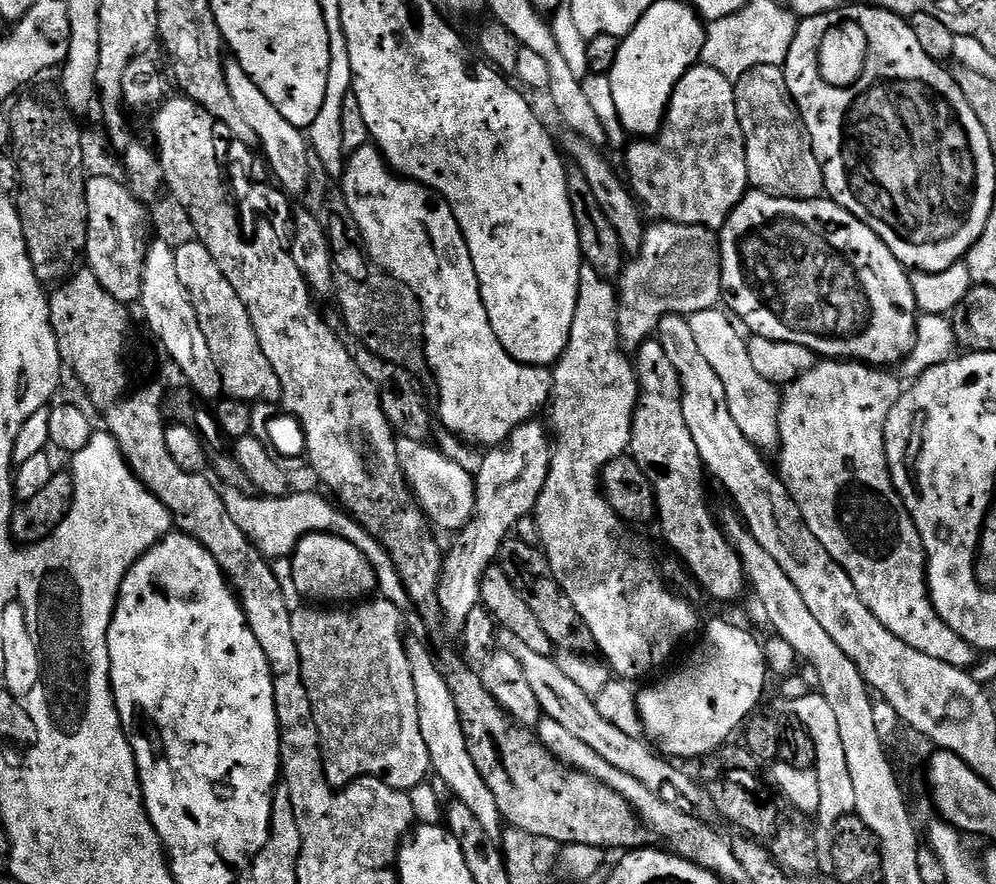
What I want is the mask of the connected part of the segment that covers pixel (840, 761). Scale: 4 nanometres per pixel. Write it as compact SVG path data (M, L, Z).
M819 692L804 694L788 700L778 698L774 702L774 708L775 713L780 714L782 711L794 716L792 718L803 725L810 734L816 750L815 771L820 786L820 808L816 813L816 819L819 820L822 827L828 828L828 830L835 829L842 817L855 813L857 806L854 782L851 781L850 768L846 761L846 750L843 749L842 734L839 733L835 711Z

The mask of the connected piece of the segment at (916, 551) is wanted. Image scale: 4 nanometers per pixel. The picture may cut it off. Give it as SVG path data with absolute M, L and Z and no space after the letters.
M832 358L827 362L819 363L814 370L802 374L802 378L787 385L783 389L780 402L780 442L778 445L780 468L778 464L778 475L790 490L798 510L802 510L802 518L806 522L806 526L810 526L814 538L818 538L818 542L822 542L822 546L826 546L830 558L834 558L834 562L838 562L838 566L842 566L842 570L846 570L846 574L850 574L862 602L866 602L866 606L870 606L874 618L878 618L878 622L882 622L882 626L886 626L886 630L890 630L892 634L898 634L898 638L902 638L902 642L906 642L906 646L914 646L914 650L922 650L922 654L930 654L930 658L938 658L938 662L946 662L955 668L968 670L977 663L977 649L971 648L963 638L954 634L954 630L942 620L936 612L936 607L932 604L932 598L928 595L928 570L924 543L918 534L918 526L912 521L911 514L906 510L904 499L901 498L894 486L892 471L888 468L884 431L886 430L886 422L890 418L890 410L894 410L902 391L902 385L888 372L891 371L881 370L879 367L869 366L863 362L841 362L839 359Z

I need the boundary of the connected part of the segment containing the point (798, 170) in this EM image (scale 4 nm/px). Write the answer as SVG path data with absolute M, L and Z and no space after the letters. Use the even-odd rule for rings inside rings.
M781 65L754 66L740 79L735 81L736 109L738 122L742 126L744 145L746 146L746 162L748 163L748 182L753 189L768 192L772 196L781 196L791 200L819 200L825 195L822 166L814 154L814 146L810 134L800 116L798 106L786 86L784 69Z

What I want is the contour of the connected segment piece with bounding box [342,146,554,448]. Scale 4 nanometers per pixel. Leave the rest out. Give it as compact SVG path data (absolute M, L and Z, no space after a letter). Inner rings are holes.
M375 146L360 148L356 153L349 155L346 160L346 168L342 177L342 191L345 202L348 203L349 210L355 220L355 227L359 230L367 255L379 267L383 268L389 276L393 276L398 282L410 286L414 294L420 299L420 305L424 307L424 353L428 355L428 367L434 373L436 371L436 384L440 387L440 408L438 404L438 420L445 424L456 436L465 436L468 440L473 440L476 444L484 444L486 448L495 448L503 445L512 436L512 431L521 428L522 425L529 423L532 416L540 407L547 405L552 398L552 385L554 376L547 367L533 366L530 364L519 364L511 354L498 342L494 330L490 326L490 318L486 314L486 306L482 302L482 294L478 286L478 278L474 274L474 262L470 258L470 250L466 246L466 238L450 210L450 206L439 192L432 191L425 184L417 184L415 180L401 178L393 173L380 155L380 149Z

